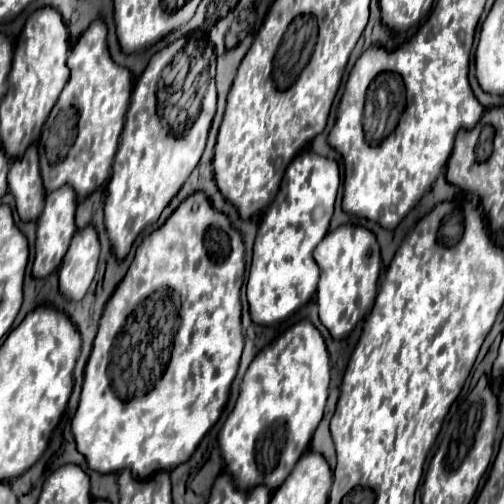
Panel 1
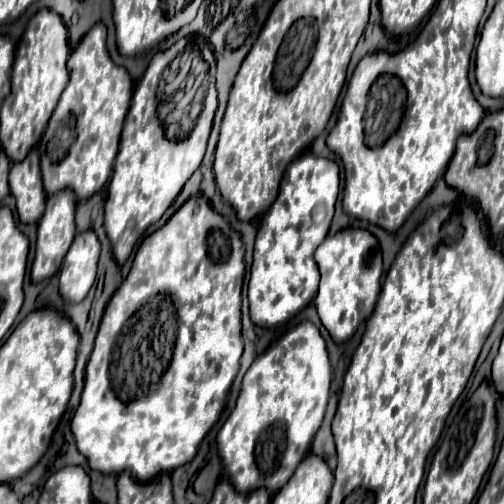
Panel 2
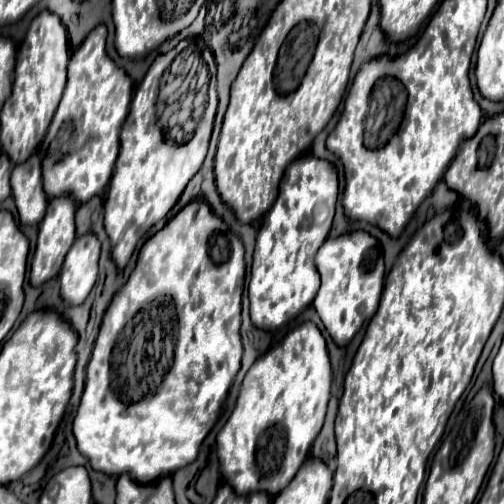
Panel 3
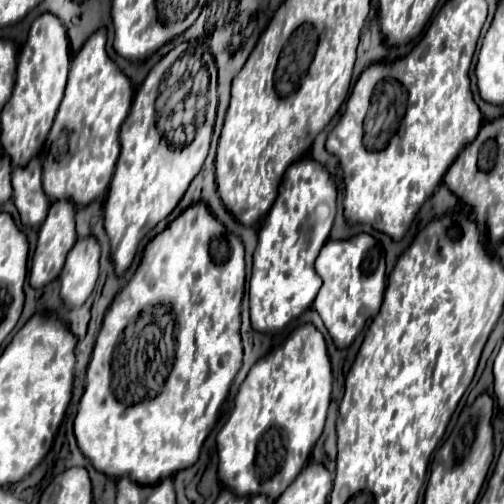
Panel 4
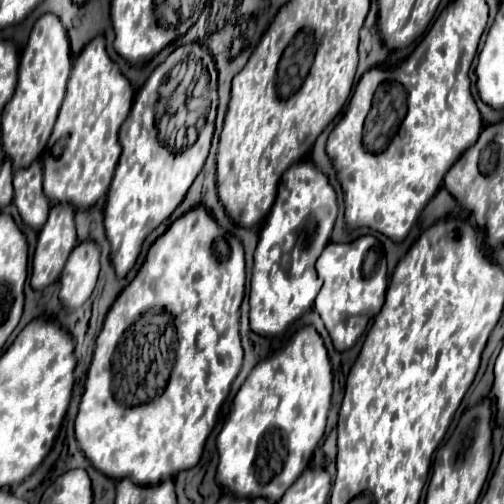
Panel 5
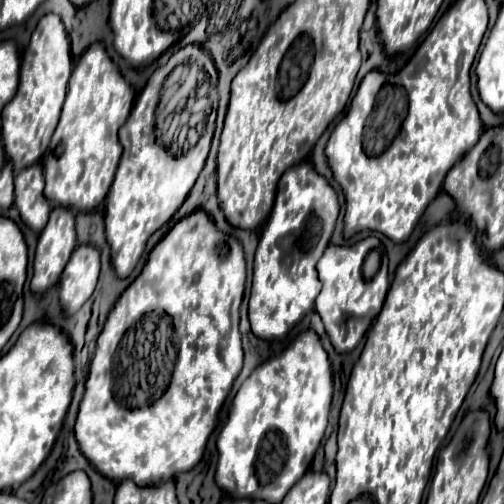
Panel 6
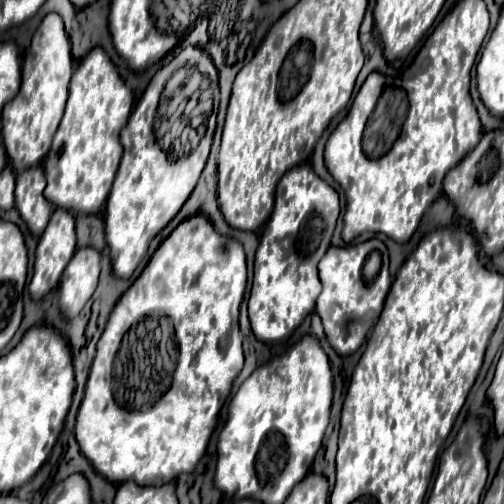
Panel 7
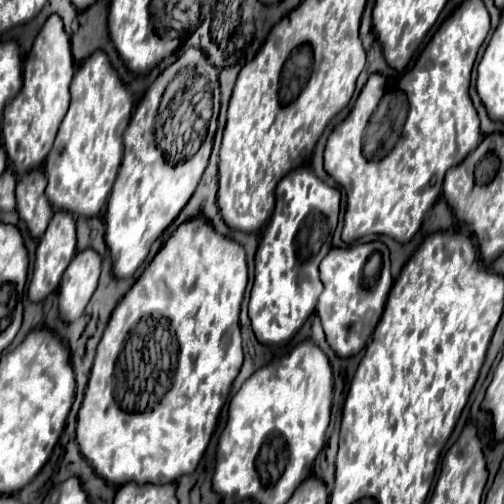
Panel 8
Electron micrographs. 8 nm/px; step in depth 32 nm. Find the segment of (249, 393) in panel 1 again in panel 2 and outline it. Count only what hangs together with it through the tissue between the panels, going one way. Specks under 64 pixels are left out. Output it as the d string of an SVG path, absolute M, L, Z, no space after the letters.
M302 322L266 348L248 368L236 408L218 432L224 474L238 492L266 488L278 492L298 462L310 452L330 394L332 368L324 338L312 322Z

